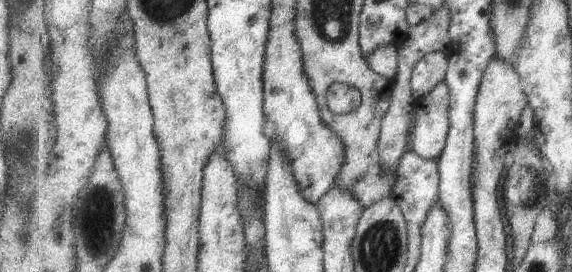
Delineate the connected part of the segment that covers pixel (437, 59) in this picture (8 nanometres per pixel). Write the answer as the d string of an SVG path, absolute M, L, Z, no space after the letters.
M437 52L425 56L412 74L413 96L416 103L430 95L443 81L448 71L447 53Z

